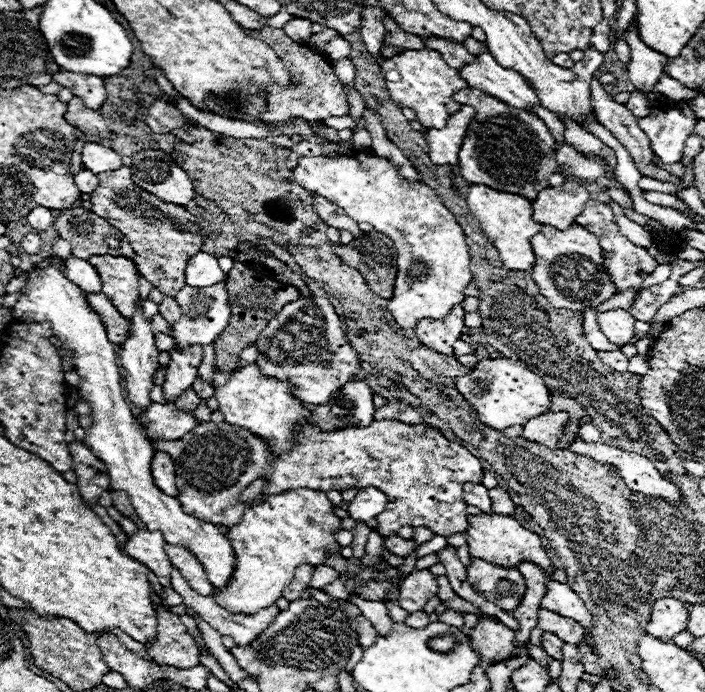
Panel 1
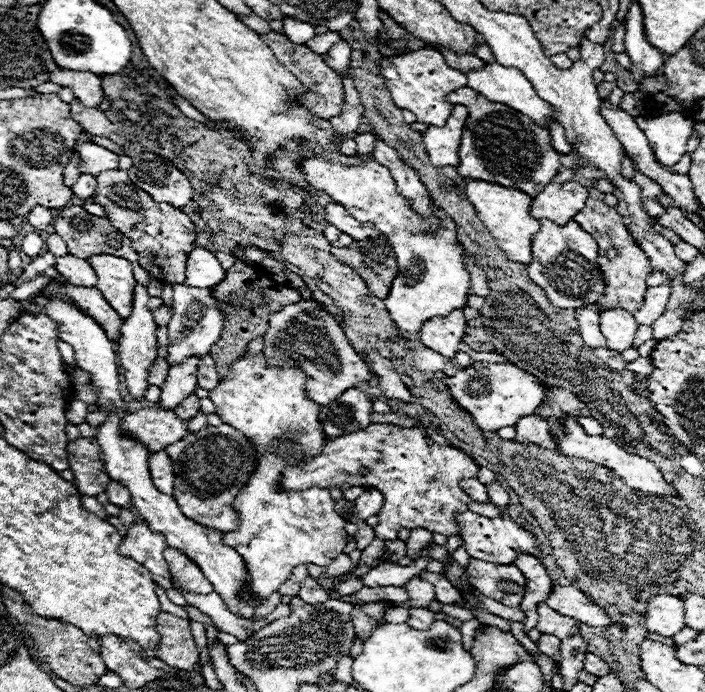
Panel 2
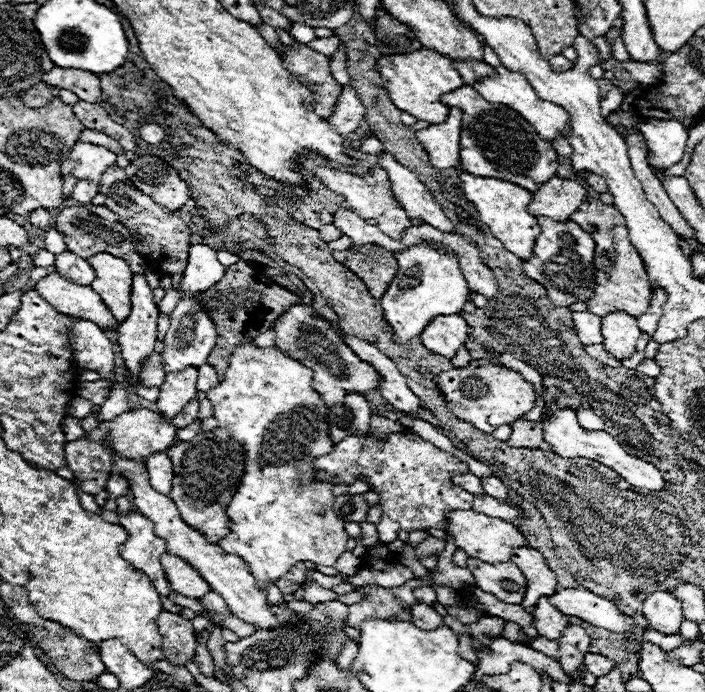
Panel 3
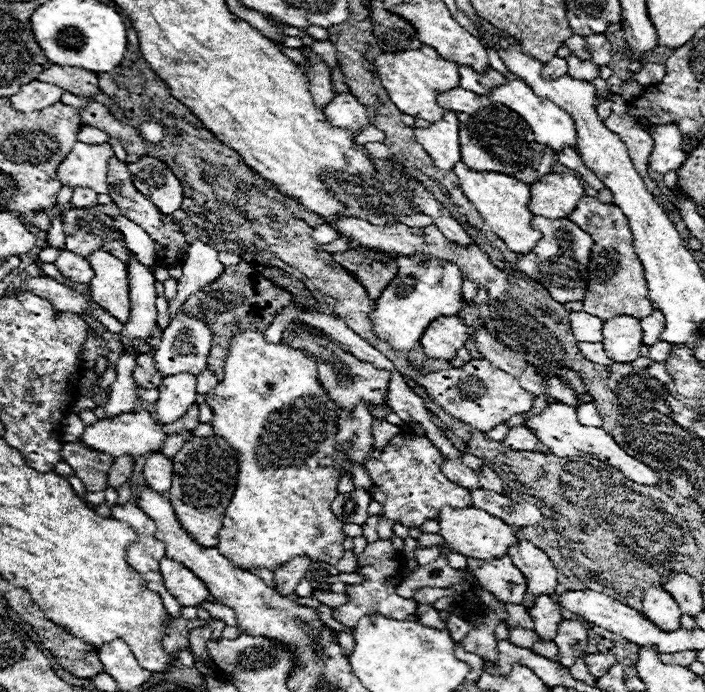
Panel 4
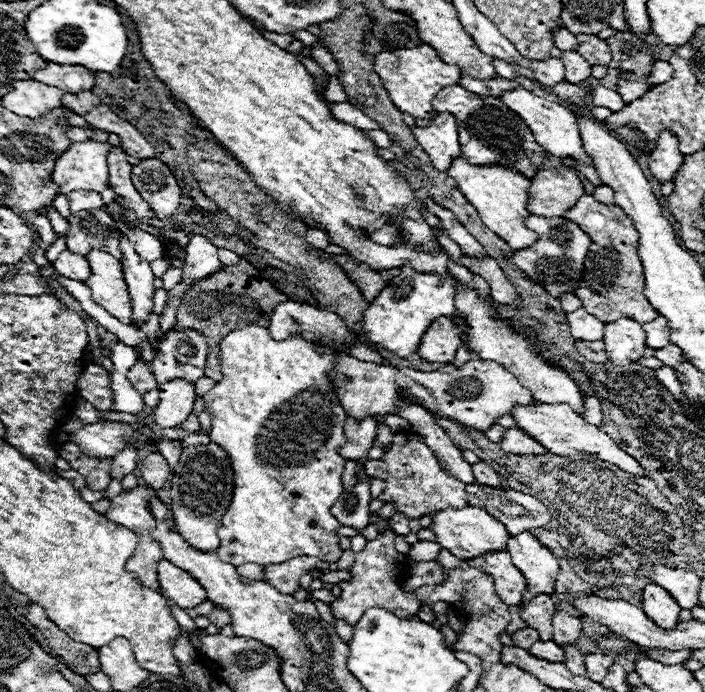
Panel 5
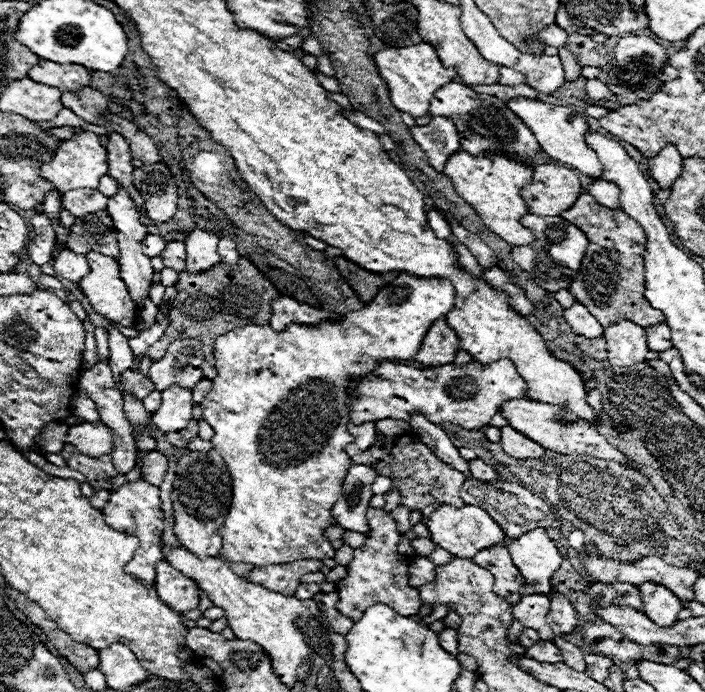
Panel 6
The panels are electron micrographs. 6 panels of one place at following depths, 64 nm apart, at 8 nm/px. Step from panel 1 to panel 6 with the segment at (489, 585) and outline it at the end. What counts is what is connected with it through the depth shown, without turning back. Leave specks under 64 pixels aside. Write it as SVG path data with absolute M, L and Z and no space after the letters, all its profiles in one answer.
M494 544L494 546L478 552L472 560L492 572L492 576L496 580L494 592L498 596L502 596L510 604L516 604L520 600L520 588L524 584L524 578L518 572L518 568L512 564L506 544Z

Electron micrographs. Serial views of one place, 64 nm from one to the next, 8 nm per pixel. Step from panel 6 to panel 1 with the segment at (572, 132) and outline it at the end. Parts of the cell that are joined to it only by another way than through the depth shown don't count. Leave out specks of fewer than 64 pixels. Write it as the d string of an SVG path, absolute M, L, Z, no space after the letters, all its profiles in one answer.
M490 52L476 56L474 62L460 68L460 74L470 88L482 88L488 96L526 112L532 112L532 108L540 104L536 92L526 84L522 74L512 68L502 68Z

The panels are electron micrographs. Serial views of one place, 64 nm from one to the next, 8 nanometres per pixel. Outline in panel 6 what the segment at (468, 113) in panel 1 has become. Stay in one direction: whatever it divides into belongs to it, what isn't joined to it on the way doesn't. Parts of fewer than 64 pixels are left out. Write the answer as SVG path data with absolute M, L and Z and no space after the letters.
M436 116L426 126L412 126L410 134L420 144L420 148L426 152L430 166L434 166L440 172L448 156L460 150L458 132L450 118Z

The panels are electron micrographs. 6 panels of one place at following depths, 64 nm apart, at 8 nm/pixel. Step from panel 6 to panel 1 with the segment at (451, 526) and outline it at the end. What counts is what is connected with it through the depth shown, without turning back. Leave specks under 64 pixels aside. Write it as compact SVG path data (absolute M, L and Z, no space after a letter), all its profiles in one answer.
M480 514L480 516L468 516L468 530L466 530L466 542L470 546L470 556L472 558L482 558L490 560L490 564L502 564L504 568L516 568L522 560L530 560L546 574L552 574L550 558L544 552L540 544L540 536L526 530L520 526L512 516L498 516L498 514Z

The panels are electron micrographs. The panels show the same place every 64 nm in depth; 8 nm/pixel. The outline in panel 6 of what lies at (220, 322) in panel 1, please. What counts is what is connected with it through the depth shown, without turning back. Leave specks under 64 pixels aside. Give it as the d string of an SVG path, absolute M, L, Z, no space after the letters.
M176 340L168 346L166 356L160 362L150 366L150 380L154 380L154 388L162 392L162 388L170 388L170 384L182 384L182 388L194 390L194 386L202 380L202 350L198 340Z

